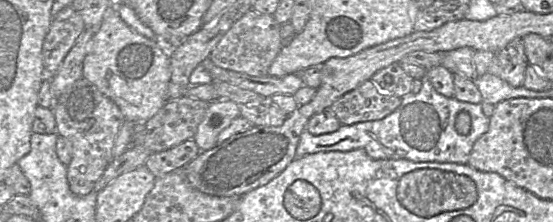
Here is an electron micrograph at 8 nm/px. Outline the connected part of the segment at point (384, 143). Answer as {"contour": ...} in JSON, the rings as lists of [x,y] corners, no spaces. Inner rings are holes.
{"contour":[[[426,75],[421,79],[421,81],[422,88],[419,93],[410,93],[402,97],[399,107],[383,119],[359,122],[352,125],[341,124],[339,129],[335,132],[321,135],[313,135],[305,128],[300,136],[296,149],[296,158],[317,152],[347,152],[355,149],[363,149],[367,155],[373,159],[407,159],[413,162],[468,164],[469,156],[474,143],[489,129],[490,118],[483,113],[481,104],[462,102],[457,100],[455,97],[448,98],[438,93]],[[460,112],[467,112],[471,117],[471,130],[466,135],[459,134],[455,129],[455,120]]]}

